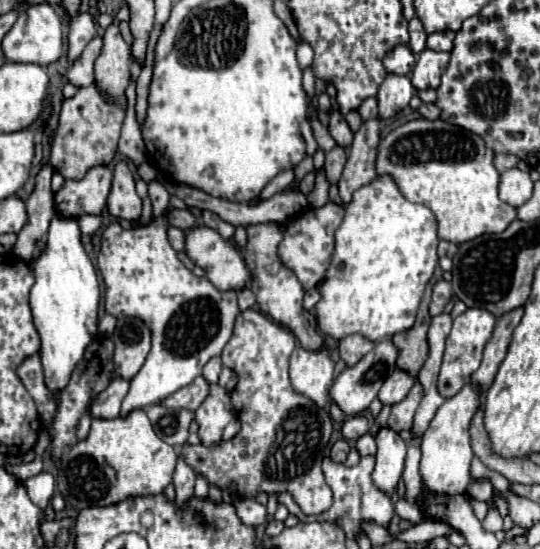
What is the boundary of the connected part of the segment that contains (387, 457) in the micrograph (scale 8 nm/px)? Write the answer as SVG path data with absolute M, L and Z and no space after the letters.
M382 429L376 437L376 445L378 445L378 453L376 453L376 467L372 471L372 481L382 493L392 497L402 477L406 443L400 439L396 431Z

